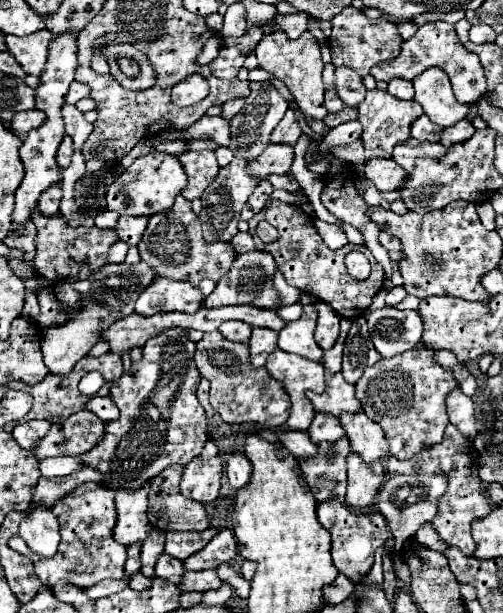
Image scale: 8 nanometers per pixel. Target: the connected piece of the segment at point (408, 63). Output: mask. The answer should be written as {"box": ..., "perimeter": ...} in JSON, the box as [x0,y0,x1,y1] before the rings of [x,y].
{"box":[371,21,487,105],"perimeter":[[[443,21],[425,23],[423,27],[419,27],[417,33],[415,33],[409,41],[403,41],[401,53],[399,53],[395,59],[375,65],[375,67],[371,69],[371,73],[373,73],[373,77],[375,77],[377,81],[387,81],[387,83],[389,83],[393,77],[399,77],[399,79],[413,79],[413,77],[417,77],[419,73],[423,73],[425,69],[429,69],[431,65],[441,67],[441,69],[449,75],[451,85],[453,85],[453,93],[455,93],[457,101],[461,101],[461,103],[465,103],[465,105],[471,105],[471,103],[477,103],[477,101],[487,93],[483,67],[481,67],[477,55],[471,55],[471,53],[459,43],[453,25],[443,23]]]}

